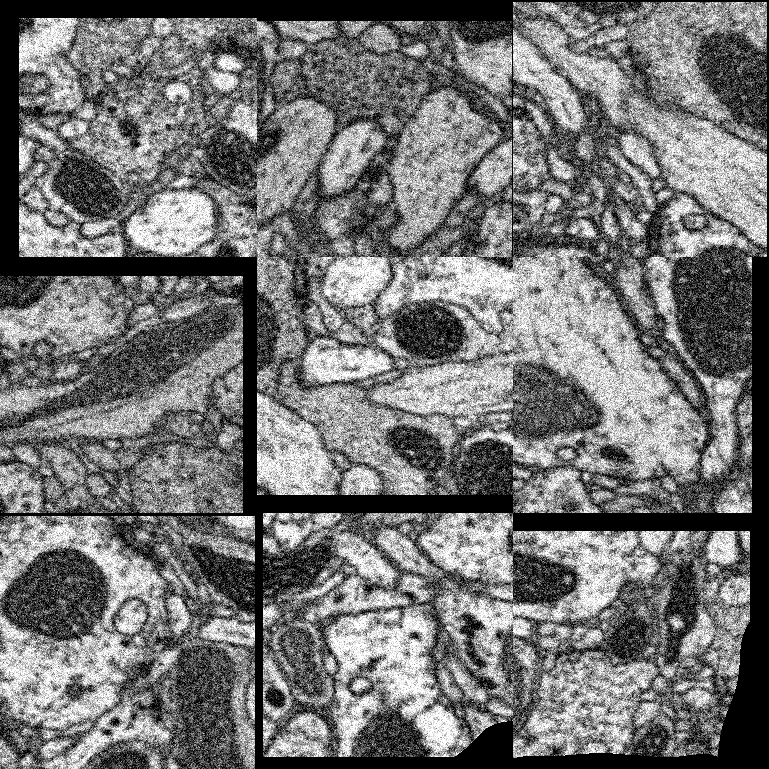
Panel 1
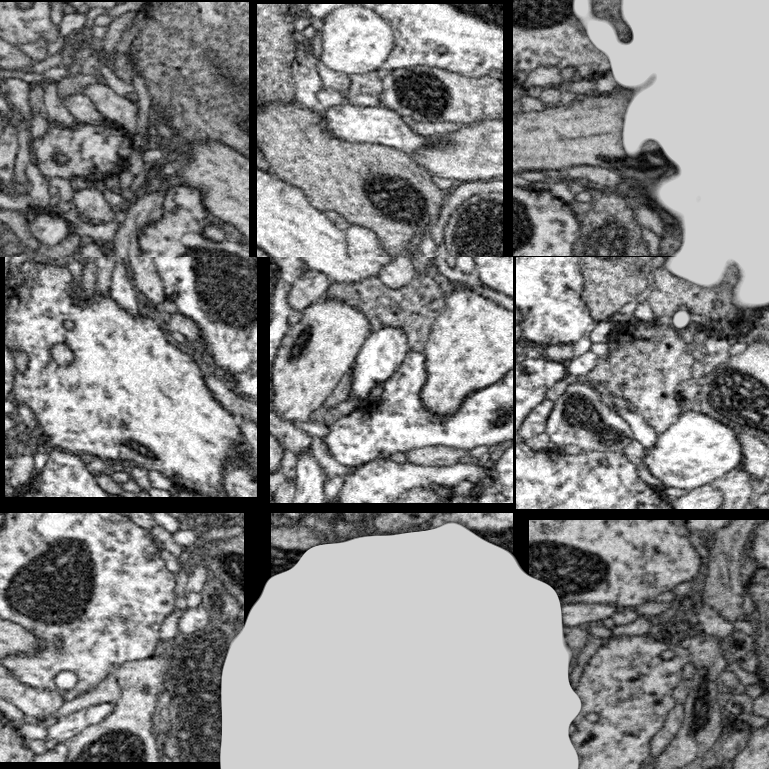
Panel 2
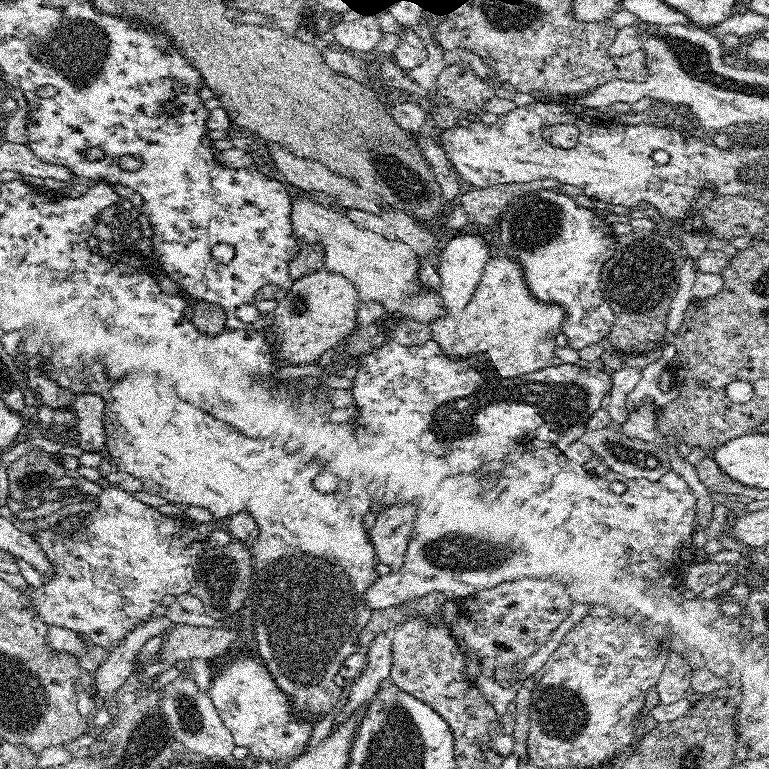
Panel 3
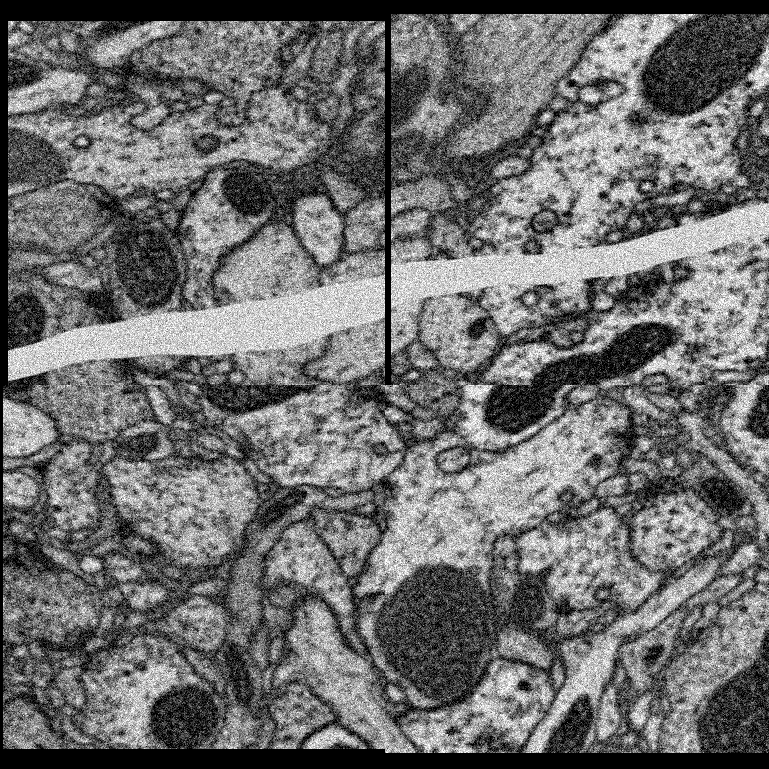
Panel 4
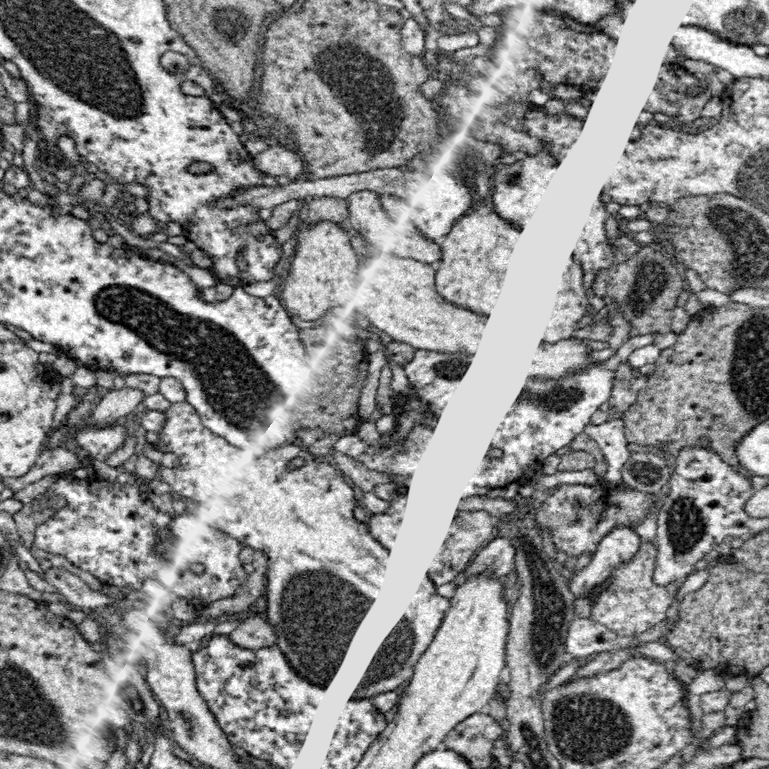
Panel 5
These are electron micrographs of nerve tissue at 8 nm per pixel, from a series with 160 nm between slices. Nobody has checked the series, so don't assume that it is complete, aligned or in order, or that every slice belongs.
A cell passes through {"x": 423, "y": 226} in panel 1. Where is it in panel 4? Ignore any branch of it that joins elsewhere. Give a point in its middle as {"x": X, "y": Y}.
{"x": 264, "y": 283}

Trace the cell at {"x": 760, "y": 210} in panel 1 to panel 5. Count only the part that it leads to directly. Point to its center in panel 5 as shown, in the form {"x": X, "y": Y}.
{"x": 400, "y": 296}

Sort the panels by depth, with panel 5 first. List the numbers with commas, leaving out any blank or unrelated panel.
5, 4, 3, 2, 1

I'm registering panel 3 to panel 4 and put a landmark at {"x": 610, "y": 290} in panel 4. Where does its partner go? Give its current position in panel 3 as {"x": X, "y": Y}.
{"x": 167, "y": 255}

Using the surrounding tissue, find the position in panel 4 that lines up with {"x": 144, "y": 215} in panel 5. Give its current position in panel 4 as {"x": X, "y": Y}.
{"x": 624, "y": 225}

